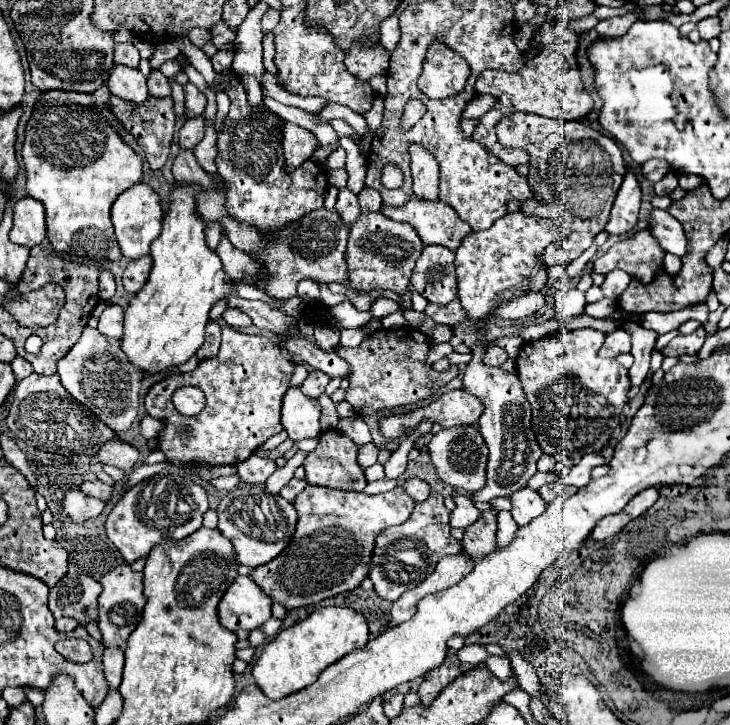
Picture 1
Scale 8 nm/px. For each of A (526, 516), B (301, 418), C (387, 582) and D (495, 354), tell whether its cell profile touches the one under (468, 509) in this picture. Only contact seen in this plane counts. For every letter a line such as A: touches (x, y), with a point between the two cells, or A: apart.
A: apart
B: apart
C: touches (449, 520)
D: apart

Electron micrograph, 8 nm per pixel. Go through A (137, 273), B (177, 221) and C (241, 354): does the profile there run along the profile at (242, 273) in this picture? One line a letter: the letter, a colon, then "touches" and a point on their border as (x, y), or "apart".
A: apart
B: touches (226, 271)
C: apart

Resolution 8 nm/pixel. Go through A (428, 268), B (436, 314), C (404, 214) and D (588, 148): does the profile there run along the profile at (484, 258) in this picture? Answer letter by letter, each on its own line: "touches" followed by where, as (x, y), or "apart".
A: touches (455, 274)
B: touches (462, 309)
C: touches (461, 240)
D: touches (551, 242)

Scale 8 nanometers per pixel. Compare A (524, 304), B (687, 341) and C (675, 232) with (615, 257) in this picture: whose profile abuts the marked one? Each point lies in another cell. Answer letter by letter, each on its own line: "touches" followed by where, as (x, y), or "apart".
A: apart
B: apart
C: touches (655, 240)

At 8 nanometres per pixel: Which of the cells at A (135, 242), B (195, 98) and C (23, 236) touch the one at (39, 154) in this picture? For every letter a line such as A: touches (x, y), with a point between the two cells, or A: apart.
A: touches (112, 221)
B: apart
C: touches (44, 212)

